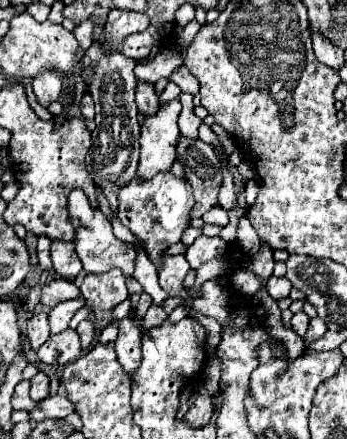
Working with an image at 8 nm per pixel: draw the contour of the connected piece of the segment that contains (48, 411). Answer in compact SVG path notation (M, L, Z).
M59 395L43 399L37 409L29 411L33 421L43 421L43 419L53 419L53 417L67 417L71 413L75 413L73 403L69 403L67 397L59 397Z

